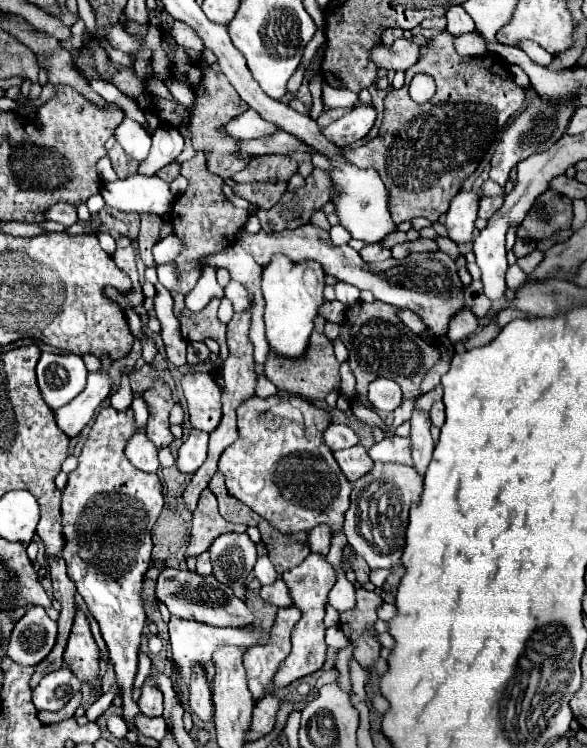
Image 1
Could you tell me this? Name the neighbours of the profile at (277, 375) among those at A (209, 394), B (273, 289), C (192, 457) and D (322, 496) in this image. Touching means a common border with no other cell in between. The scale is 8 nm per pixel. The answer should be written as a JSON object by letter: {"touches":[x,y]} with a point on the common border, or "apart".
{"A":"apart","B":{"touches":[306,348]},"C":"apart","D":{"touches":[297,396]}}

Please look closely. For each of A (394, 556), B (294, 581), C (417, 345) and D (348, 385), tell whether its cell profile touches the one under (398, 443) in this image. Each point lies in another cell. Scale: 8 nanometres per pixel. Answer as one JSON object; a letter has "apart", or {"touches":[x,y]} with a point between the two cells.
{"A":{"touches":[393,462]},"B":"apart","C":"apart","D":"apart"}

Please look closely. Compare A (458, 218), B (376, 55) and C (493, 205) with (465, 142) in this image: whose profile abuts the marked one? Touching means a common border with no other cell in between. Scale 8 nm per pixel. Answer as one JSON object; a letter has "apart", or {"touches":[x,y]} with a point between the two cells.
{"A":{"touches":[452,199]},"B":{"touches":[416,60]},"C":"apart"}

